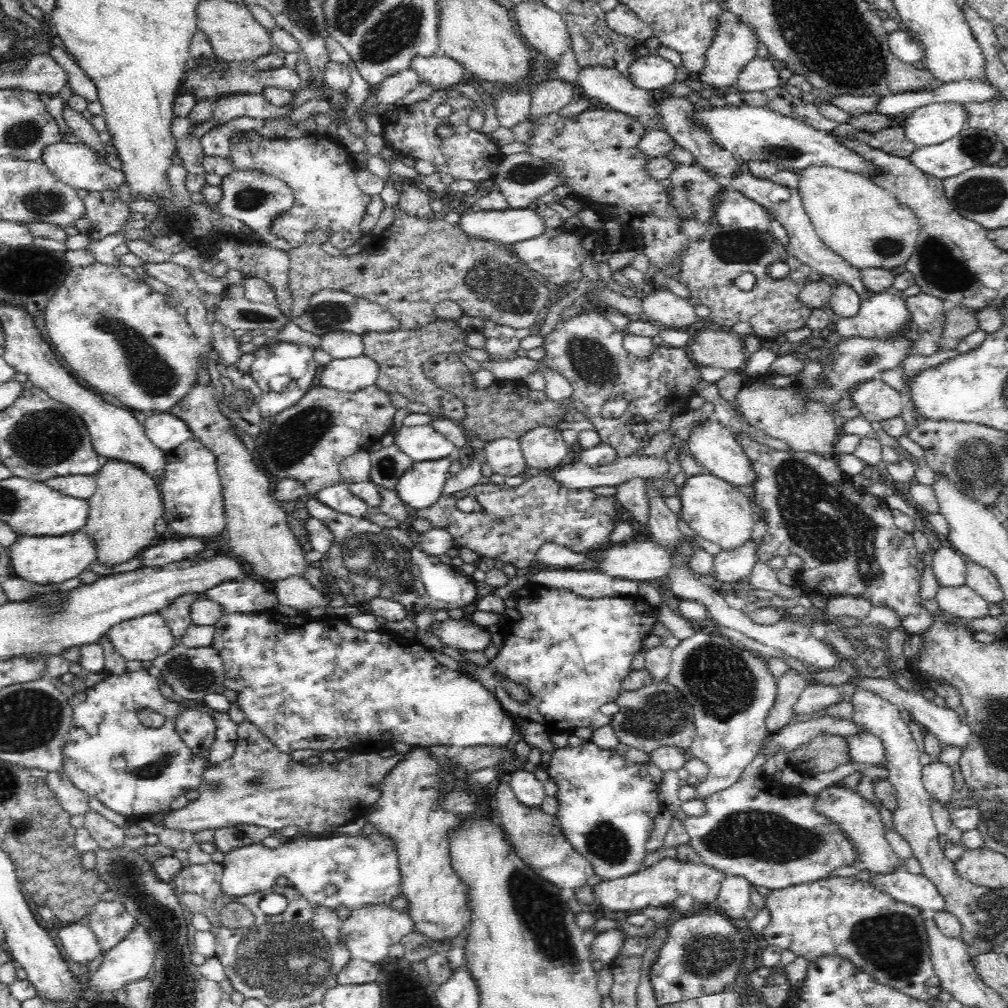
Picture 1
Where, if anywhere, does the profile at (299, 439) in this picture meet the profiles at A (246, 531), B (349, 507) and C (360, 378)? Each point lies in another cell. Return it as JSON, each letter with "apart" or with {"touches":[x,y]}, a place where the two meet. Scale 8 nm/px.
{"A":{"touches":[262,469]},"B":{"touches":[327,486]},"C":{"touches":[345,390]}}

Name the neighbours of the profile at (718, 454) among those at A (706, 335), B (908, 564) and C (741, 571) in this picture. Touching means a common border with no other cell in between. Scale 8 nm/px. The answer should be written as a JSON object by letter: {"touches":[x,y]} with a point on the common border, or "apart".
{"A":"apart","B":{"touches":[747,457]},"C":"apart"}

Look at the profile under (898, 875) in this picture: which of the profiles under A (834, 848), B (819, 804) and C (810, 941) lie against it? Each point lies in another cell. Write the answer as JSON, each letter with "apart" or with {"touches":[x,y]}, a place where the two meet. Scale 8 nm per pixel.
{"A":"apart","B":{"touches":[884,872]},"C":{"touches":[895,899]}}

